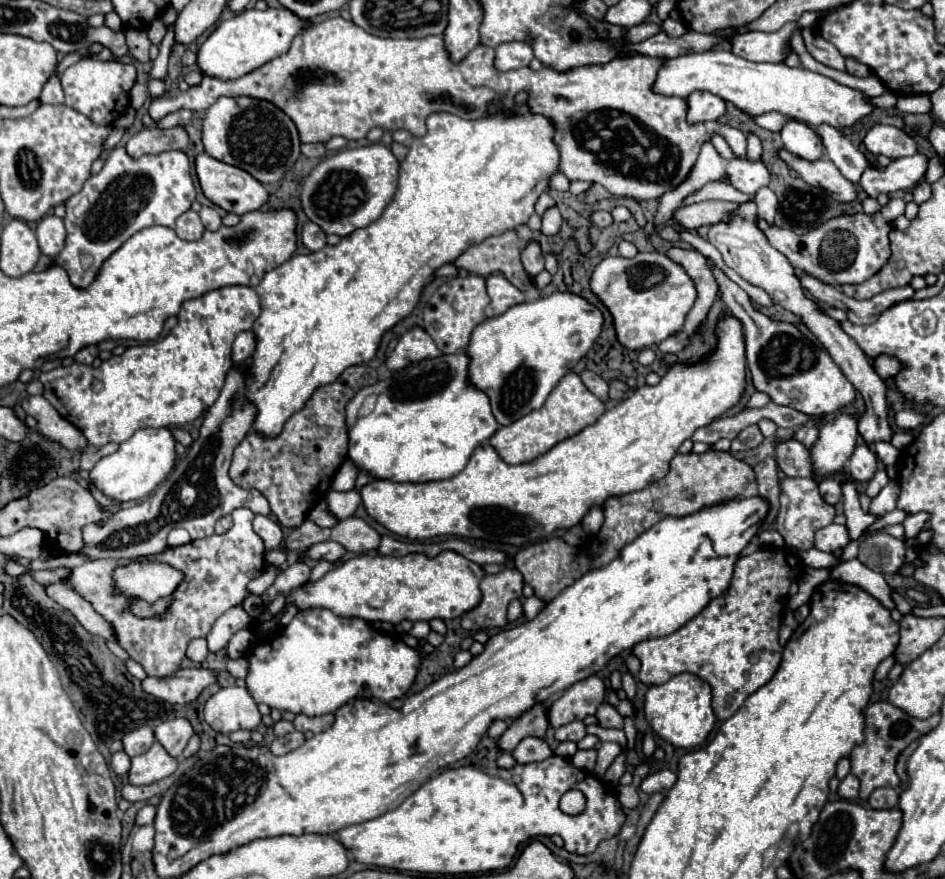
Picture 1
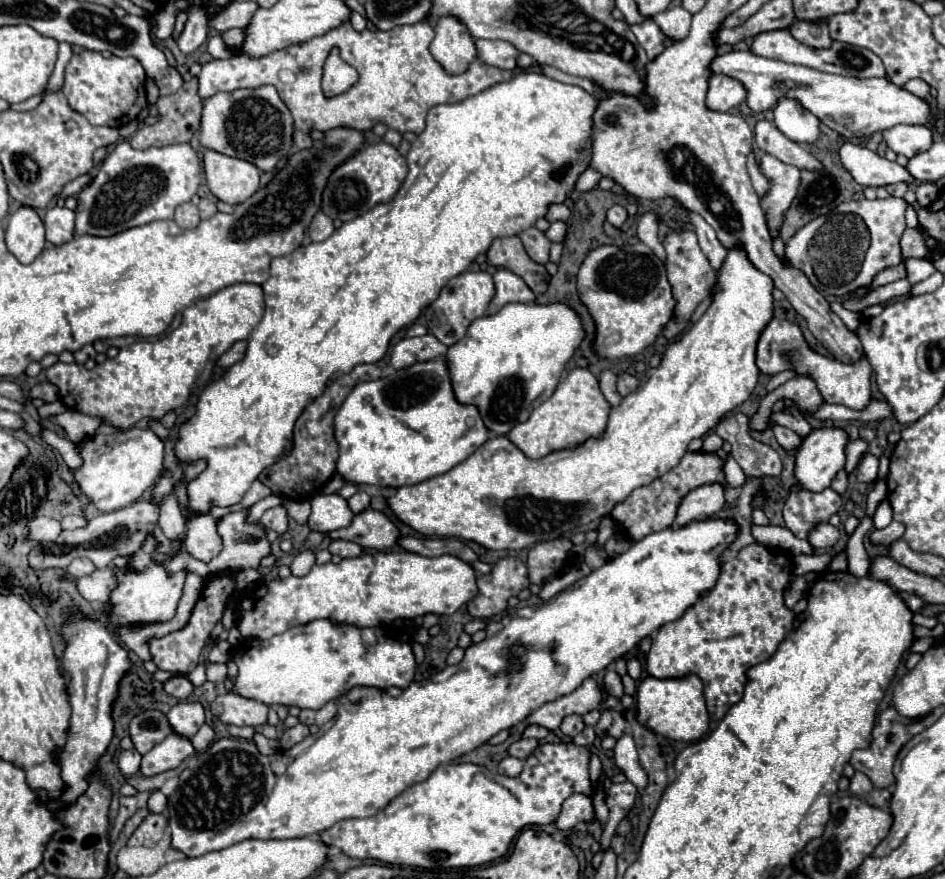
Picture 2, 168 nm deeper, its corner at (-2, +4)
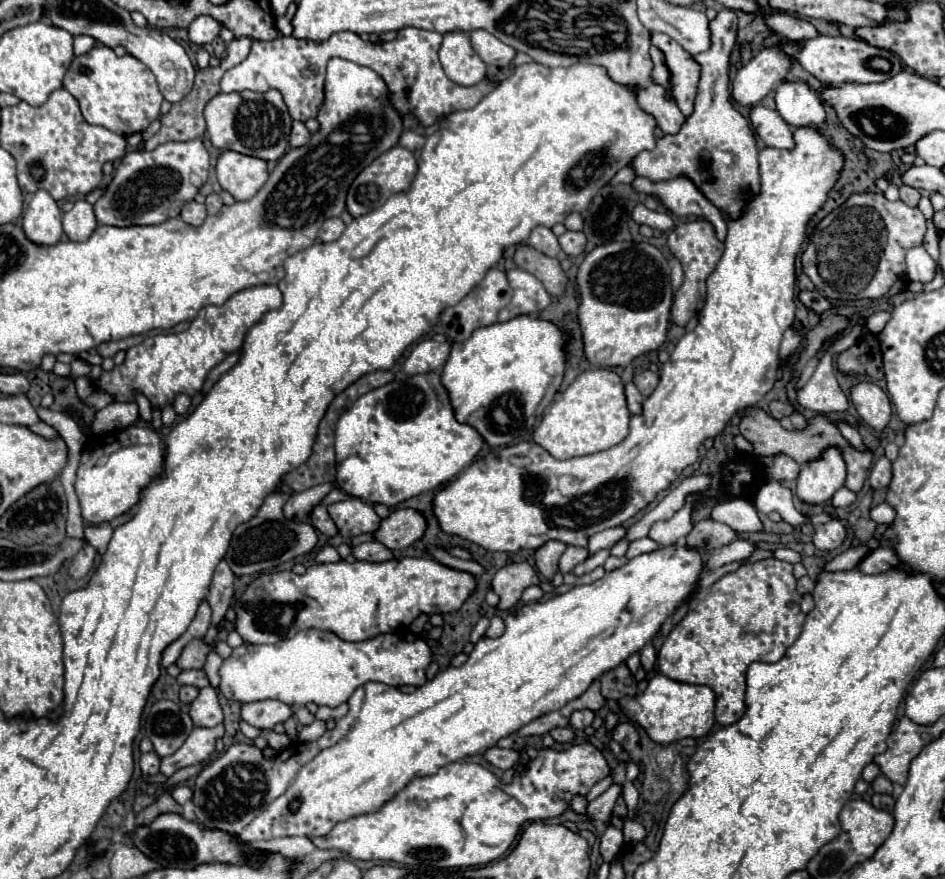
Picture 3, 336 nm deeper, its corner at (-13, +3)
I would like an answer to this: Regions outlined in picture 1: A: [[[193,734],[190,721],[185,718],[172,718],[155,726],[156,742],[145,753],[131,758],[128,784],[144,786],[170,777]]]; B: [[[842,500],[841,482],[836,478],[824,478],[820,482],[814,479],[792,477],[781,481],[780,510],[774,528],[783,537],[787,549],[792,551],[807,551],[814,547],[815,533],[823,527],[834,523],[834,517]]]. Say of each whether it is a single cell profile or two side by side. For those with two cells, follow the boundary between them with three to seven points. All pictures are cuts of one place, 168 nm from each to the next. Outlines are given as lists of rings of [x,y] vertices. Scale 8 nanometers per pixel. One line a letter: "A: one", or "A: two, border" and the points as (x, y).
A: two, border (156, 742), (167, 751), (178, 759)
B: two, border (818, 482), (817, 490), (819, 494), (829, 504), (837, 507)

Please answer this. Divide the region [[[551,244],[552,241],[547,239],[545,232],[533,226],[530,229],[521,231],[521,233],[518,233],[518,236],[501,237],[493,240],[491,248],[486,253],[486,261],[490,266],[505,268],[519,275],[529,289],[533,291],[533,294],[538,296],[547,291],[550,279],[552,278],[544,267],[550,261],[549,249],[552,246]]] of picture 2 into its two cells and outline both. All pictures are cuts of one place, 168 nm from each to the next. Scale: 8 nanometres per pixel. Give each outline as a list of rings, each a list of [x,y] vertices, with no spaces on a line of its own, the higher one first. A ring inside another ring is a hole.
[[[533,226],[530,229],[525,229],[525,231],[518,233],[518,236],[530,259],[533,259],[533,261],[539,264],[543,264],[543,266],[550,261],[549,249],[552,246],[552,241],[547,239],[544,231]]]
[[[519,236],[493,240],[491,248],[486,253],[486,261],[490,266],[505,268],[519,275],[537,296],[547,291],[552,278],[543,264],[529,258]]]

